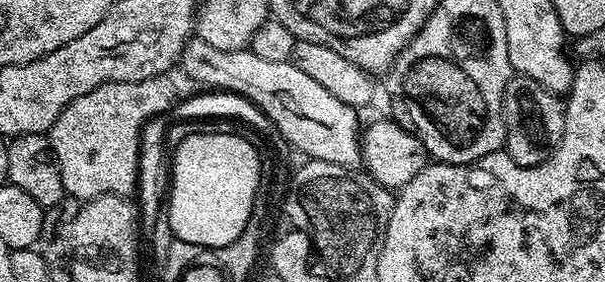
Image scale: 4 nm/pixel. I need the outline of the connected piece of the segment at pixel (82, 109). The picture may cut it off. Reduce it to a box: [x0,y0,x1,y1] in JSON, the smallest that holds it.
[48,75,179,202]

